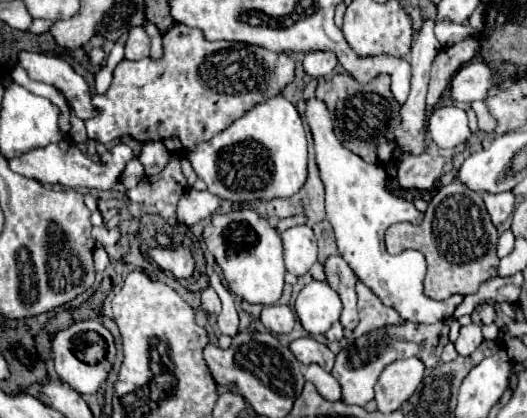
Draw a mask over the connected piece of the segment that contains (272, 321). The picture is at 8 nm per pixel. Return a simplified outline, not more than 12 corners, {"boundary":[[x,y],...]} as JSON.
{"boundary":[[268,305],[260,315],[272,333],[290,333],[296,317],[288,305]]}

